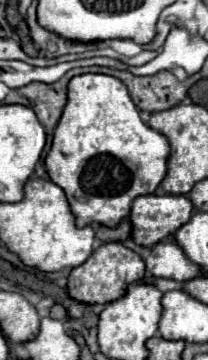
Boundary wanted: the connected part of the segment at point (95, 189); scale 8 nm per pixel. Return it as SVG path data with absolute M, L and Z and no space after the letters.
M84 73L72 77L68 83L68 103L56 125L52 147L44 163L50 181L66 191L78 227L86 227L92 223L116 227L130 213L130 205L138 195L154 193L154 189L160 185L166 175L168 153L168 139L140 119L138 107L132 103L128 89L120 79L104 73Z

